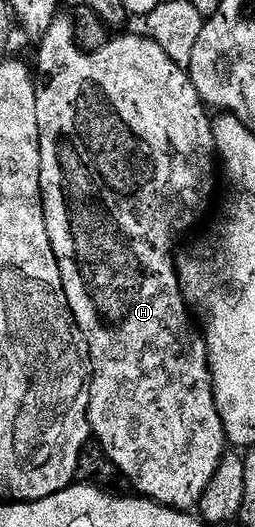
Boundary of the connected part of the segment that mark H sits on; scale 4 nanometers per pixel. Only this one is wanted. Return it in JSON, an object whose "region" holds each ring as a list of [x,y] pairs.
{"region":[[[56,16],[39,39],[40,51],[36,54],[35,73],[41,74],[36,87],[36,111],[38,112],[38,148],[40,149],[40,191],[46,216],[46,232],[50,236],[50,248],[58,260],[62,276],[64,301],[67,302],[78,328],[84,333],[88,351],[92,357],[92,383],[88,424],[93,439],[104,449],[104,455],[116,466],[121,475],[128,477],[135,493],[149,498],[171,510],[191,511],[199,507],[200,497],[206,492],[218,464],[226,453],[224,425],[212,395],[212,373],[208,367],[208,344],[203,333],[194,325],[187,302],[180,292],[180,280],[174,269],[172,245],[195,224],[208,210],[212,198],[212,181],[218,178],[218,155],[212,135],[212,118],[204,102],[198,96],[185,67],[170,60],[158,44],[149,38],[131,32],[125,38],[113,37],[100,50],[85,54],[76,46],[73,19]]]}

